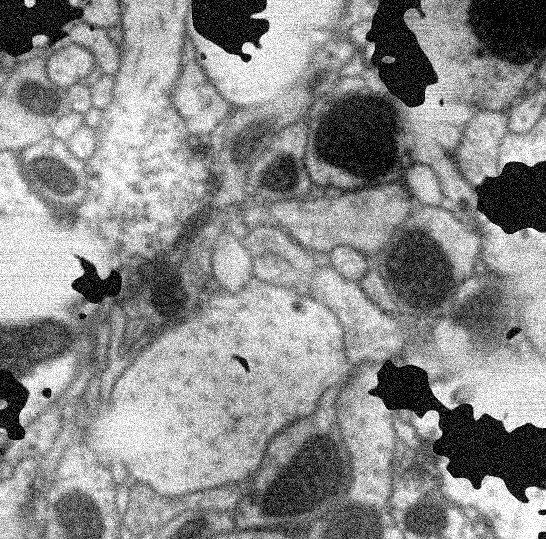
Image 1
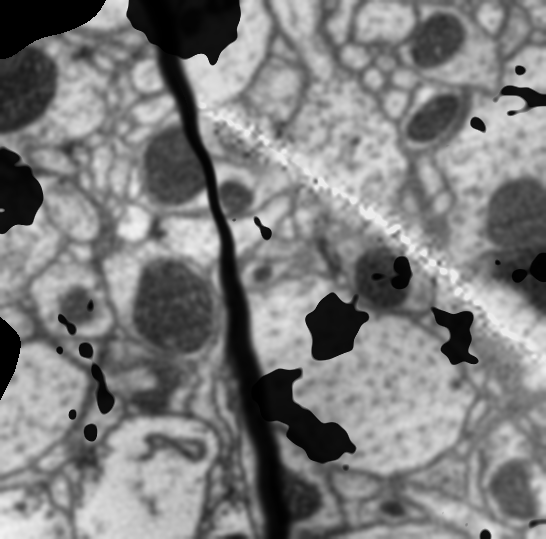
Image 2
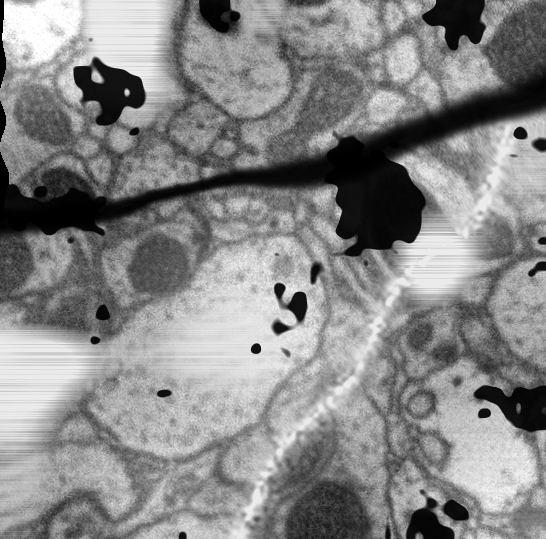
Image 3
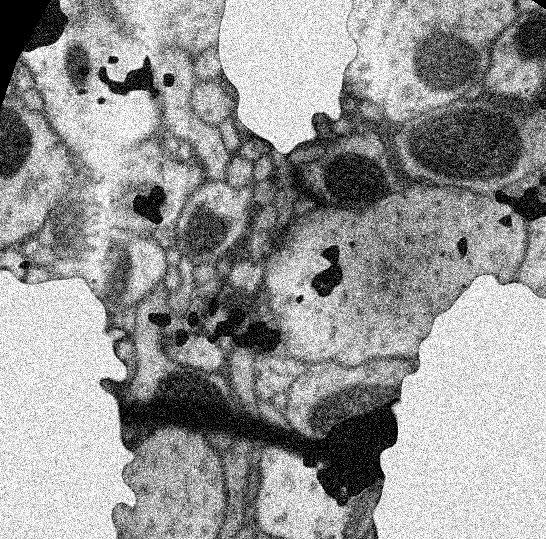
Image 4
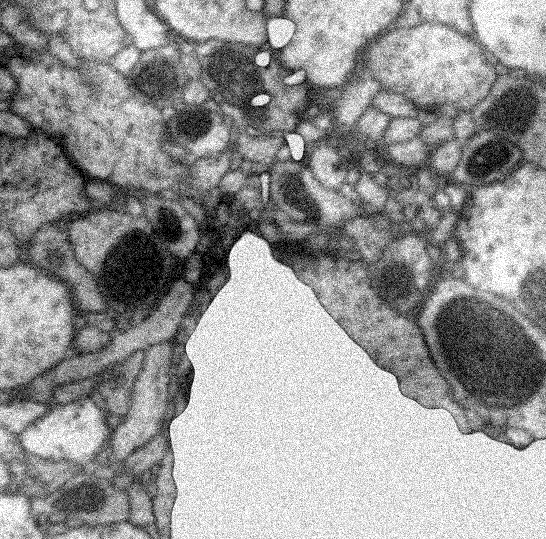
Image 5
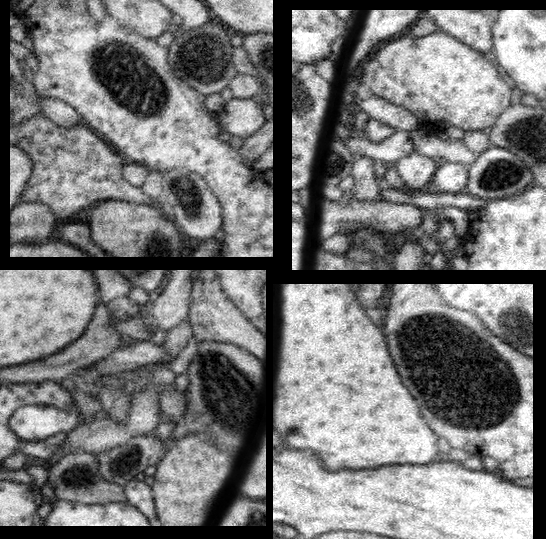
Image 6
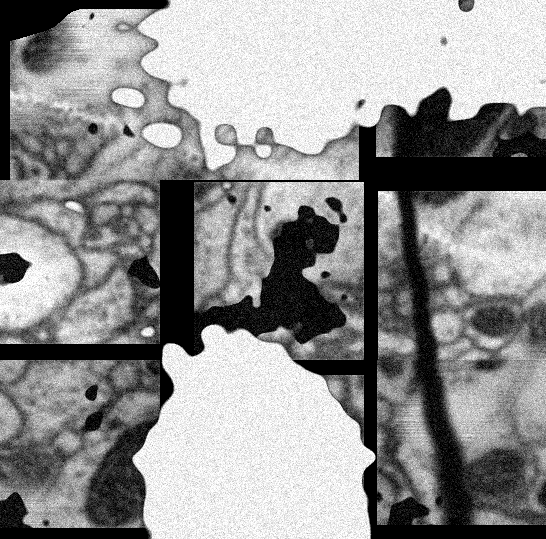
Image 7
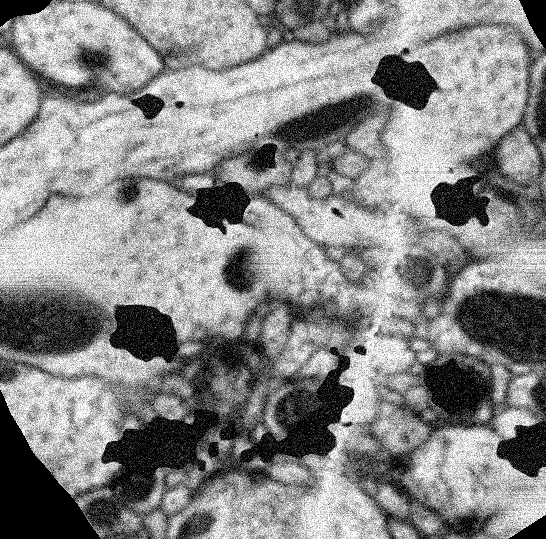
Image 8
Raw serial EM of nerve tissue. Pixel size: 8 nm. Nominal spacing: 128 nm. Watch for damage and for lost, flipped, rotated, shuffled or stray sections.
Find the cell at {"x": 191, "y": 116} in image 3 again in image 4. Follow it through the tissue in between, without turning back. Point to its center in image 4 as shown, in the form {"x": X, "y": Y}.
{"x": 210, "y": 103}

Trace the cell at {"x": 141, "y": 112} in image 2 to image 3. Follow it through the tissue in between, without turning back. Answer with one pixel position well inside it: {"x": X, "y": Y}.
{"x": 384, "y": 105}

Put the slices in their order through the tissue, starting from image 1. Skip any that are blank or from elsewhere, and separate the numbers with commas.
1, 2, 3, 4, 5, 6, 7, 8

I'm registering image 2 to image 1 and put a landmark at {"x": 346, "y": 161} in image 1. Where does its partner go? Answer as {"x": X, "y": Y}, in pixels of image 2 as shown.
{"x": 198, "y": 188}

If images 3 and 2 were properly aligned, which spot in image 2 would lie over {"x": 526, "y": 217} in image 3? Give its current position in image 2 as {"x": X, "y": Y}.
{"x": 35, "y": 290}

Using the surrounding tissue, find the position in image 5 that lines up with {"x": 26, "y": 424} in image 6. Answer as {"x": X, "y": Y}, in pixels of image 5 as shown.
{"x": 28, "y": 446}

